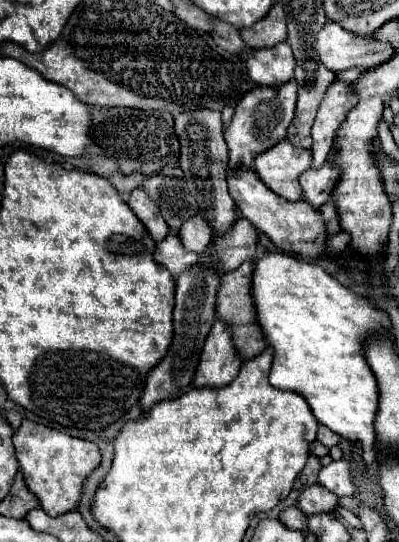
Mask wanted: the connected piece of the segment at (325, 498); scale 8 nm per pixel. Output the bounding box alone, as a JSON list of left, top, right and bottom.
[298,484,338,514]

